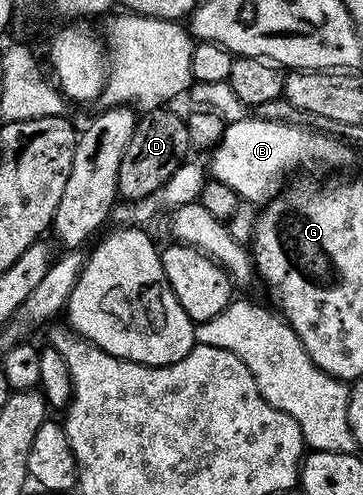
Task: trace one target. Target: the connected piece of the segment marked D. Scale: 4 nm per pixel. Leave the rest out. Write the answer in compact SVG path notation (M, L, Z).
M161 108L147 110L138 120L136 131L120 163L117 176L119 196L126 201L139 201L154 194L187 160L191 150L187 120Z

